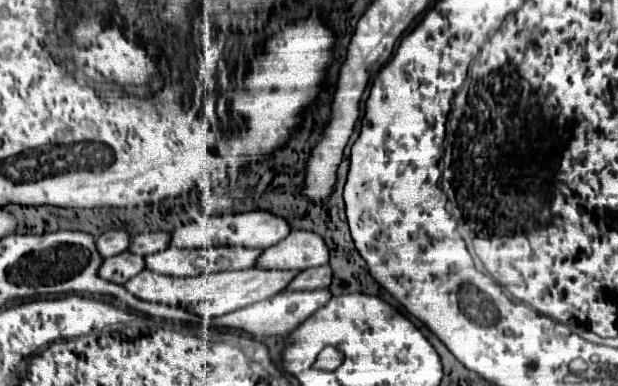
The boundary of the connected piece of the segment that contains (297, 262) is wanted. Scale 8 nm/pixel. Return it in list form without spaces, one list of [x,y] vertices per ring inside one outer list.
[[[292,230],[282,242],[266,248],[256,266],[274,270],[306,270],[324,266],[330,258],[328,246],[320,234],[310,230]]]

